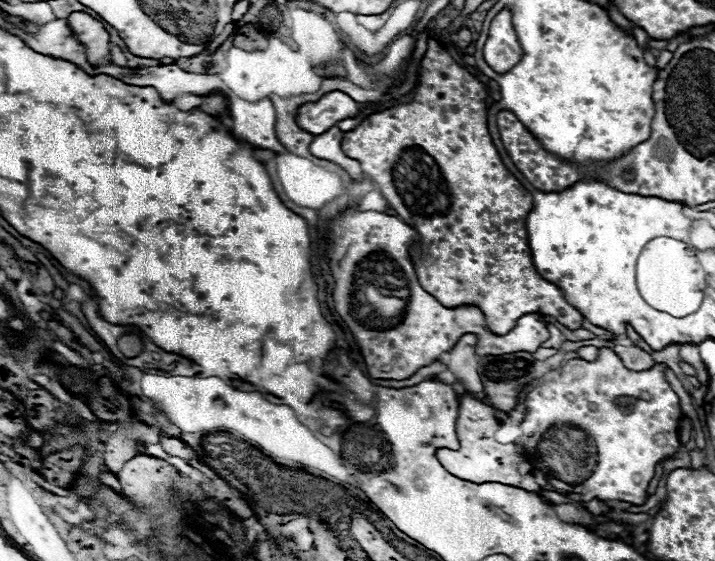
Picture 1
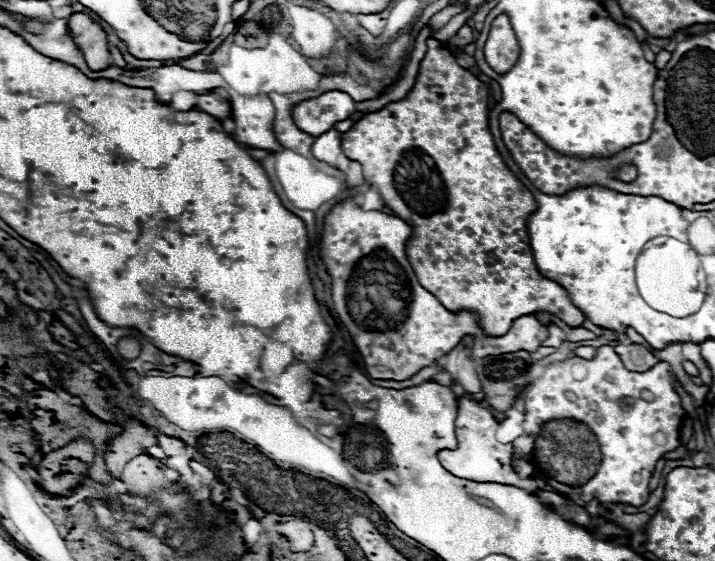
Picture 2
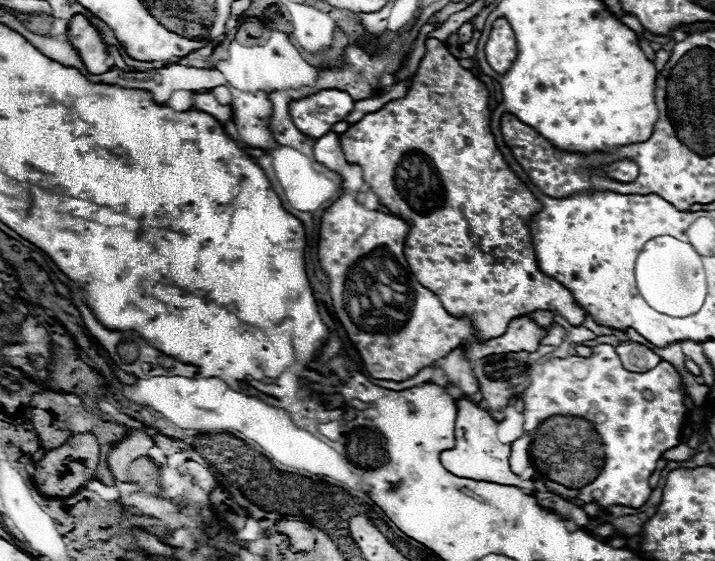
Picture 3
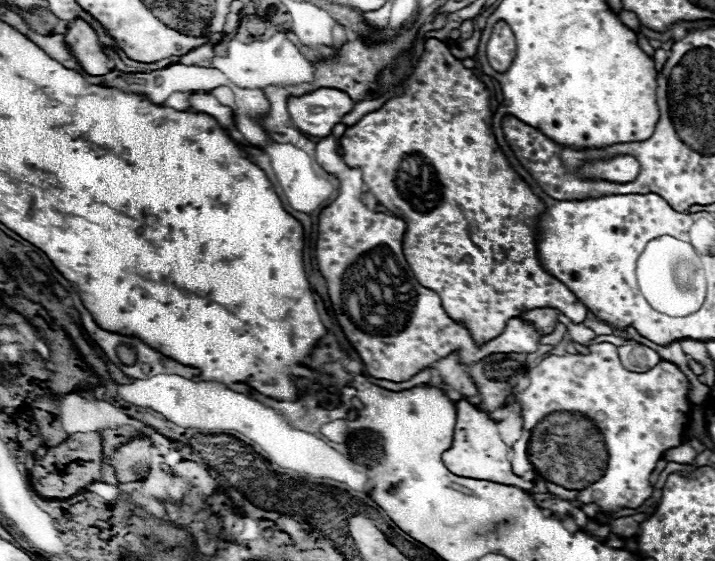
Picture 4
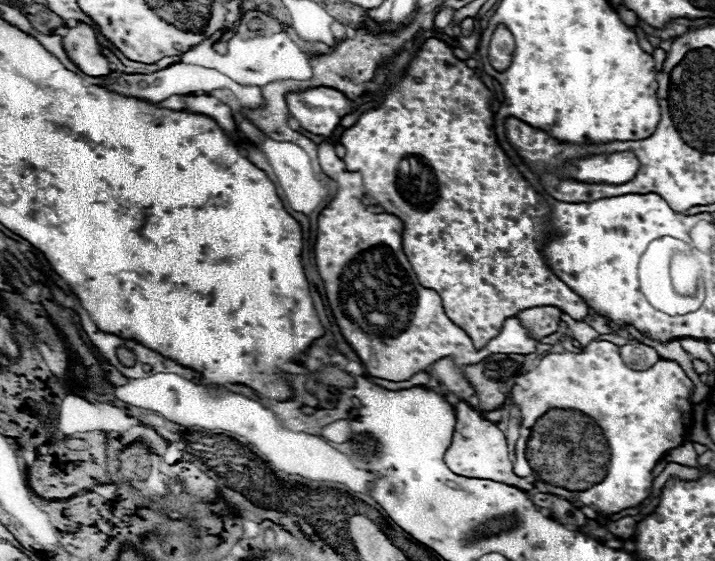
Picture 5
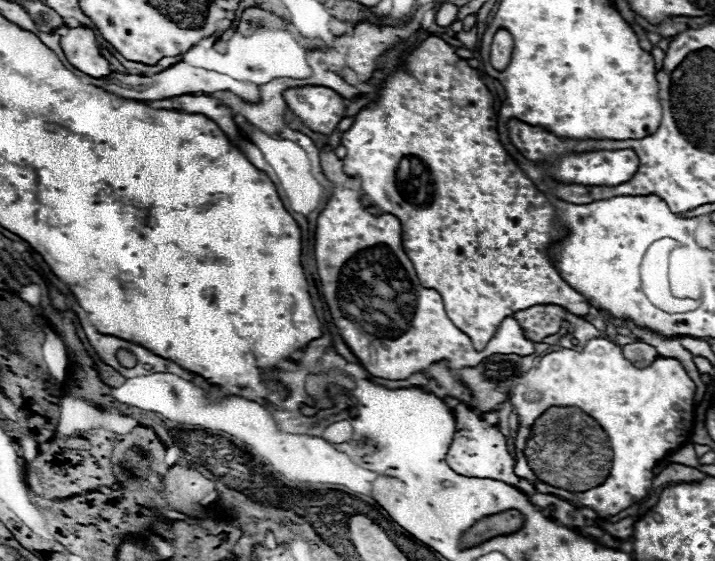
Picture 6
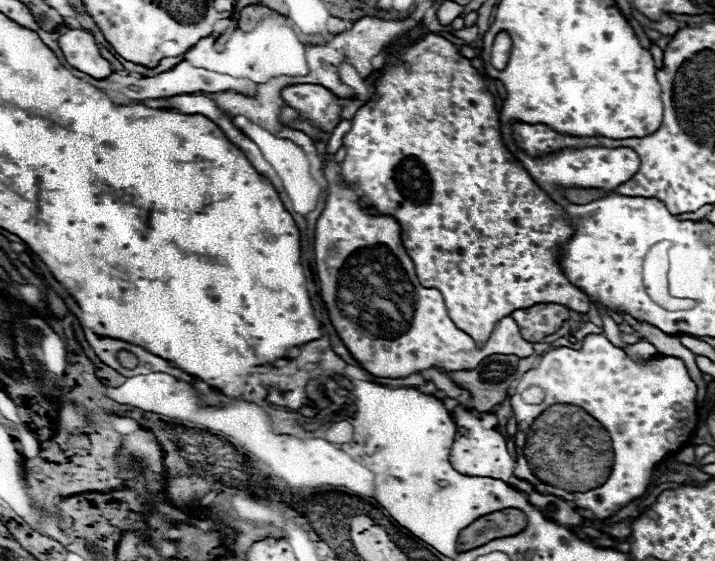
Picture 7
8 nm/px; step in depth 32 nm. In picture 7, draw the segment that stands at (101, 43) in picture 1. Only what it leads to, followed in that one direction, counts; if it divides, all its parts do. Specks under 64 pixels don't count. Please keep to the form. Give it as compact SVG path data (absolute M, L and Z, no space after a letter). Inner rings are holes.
M68 30L66 34L60 36L58 44L60 44L60 50L62 50L66 62L70 66L74 66L76 70L80 70L96 80L108 78L112 74L110 62L100 56L98 44L90 32Z

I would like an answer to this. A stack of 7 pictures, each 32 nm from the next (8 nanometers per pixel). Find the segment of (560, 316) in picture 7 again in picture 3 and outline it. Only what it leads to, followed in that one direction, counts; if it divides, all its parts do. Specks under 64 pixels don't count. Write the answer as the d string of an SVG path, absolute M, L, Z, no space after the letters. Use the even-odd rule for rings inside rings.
M534 310L534 312L530 312L530 314L526 314L528 318L532 318L540 328L544 328L546 332L554 326L554 316L556 316L556 312L550 312L550 310Z

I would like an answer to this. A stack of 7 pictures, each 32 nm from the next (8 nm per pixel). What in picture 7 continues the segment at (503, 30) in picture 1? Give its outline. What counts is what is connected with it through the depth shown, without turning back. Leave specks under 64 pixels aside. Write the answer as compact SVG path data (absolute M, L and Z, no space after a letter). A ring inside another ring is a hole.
M500 32L494 40L494 46L492 46L492 66L496 70L504 70L504 66L508 64L508 58L510 58L510 48L512 48L512 42L510 42L510 36L506 32Z

